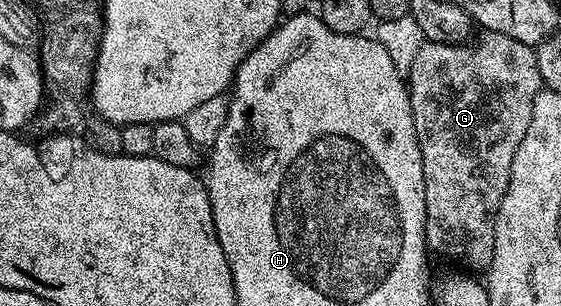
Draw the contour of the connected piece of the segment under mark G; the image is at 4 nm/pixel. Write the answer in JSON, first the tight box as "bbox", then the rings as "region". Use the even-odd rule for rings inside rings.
{"bbox":[406,30,542,274],"region":[[[487,30],[479,33],[481,36],[475,37],[476,44],[473,42],[465,42],[463,44],[443,44],[442,42],[425,42],[418,50],[418,55],[414,58],[414,66],[410,66],[410,70],[406,74],[406,83],[408,86],[408,97],[410,98],[410,110],[414,118],[414,134],[418,138],[418,146],[422,154],[422,174],[424,175],[424,201],[426,202],[426,222],[424,223],[424,241],[428,244],[429,253],[445,256],[448,260],[453,260],[456,264],[461,264],[461,269],[467,270],[472,274],[487,273],[490,262],[494,258],[494,222],[498,214],[498,206],[502,202],[502,198],[506,194],[506,190],[510,186],[510,168],[514,166],[514,154],[518,154],[518,146],[522,146],[522,138],[526,138],[526,126],[530,126],[530,114],[534,110],[534,98],[542,91],[540,83],[540,75],[538,74],[538,58],[536,57],[535,47],[531,44],[523,44],[518,42],[518,38],[510,38],[506,34],[498,34],[497,32],[489,32]]]}

